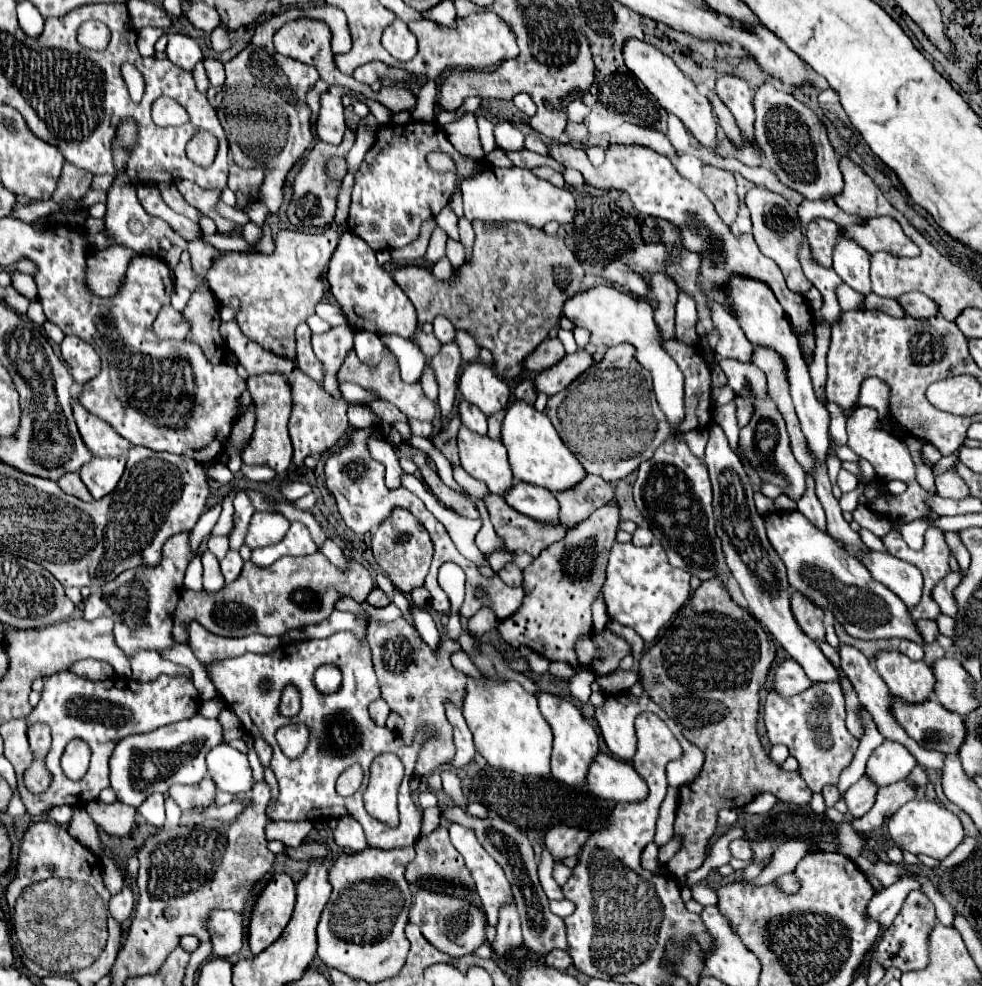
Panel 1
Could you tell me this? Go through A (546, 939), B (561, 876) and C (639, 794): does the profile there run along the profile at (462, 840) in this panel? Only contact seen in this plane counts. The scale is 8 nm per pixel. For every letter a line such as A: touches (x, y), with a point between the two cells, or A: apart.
A: touches (488, 854)
B: apart
C: apart

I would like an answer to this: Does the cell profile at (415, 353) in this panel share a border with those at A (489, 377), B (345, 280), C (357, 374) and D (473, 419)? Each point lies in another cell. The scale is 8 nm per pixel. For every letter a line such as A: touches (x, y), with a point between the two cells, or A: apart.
A: apart
B: touches (397, 335)
C: touches (399, 367)
D: apart

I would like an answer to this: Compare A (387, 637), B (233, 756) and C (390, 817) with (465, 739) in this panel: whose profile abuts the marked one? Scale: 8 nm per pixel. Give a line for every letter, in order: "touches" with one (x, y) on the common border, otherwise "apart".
A: touches (452, 728)
B: apart
C: apart

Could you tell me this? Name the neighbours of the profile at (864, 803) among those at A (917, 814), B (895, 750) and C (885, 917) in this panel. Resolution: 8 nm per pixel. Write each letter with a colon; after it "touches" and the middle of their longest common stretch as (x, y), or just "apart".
A: apart
B: touches (871, 781)
C: apart

